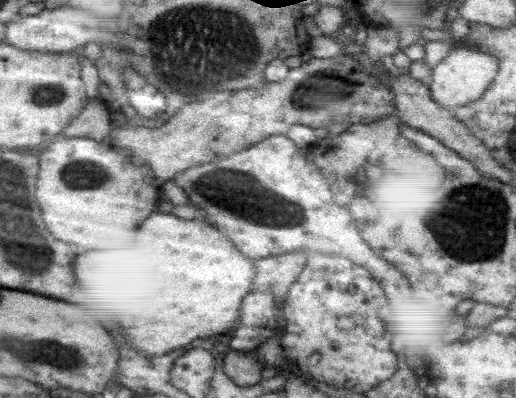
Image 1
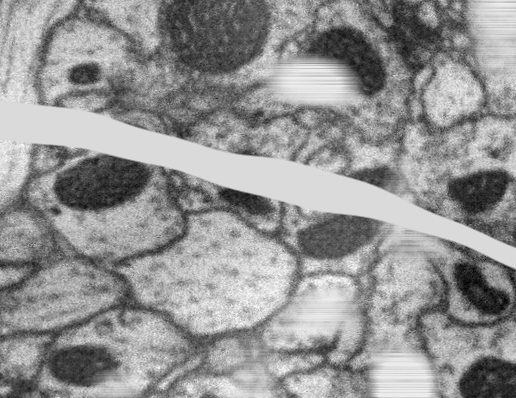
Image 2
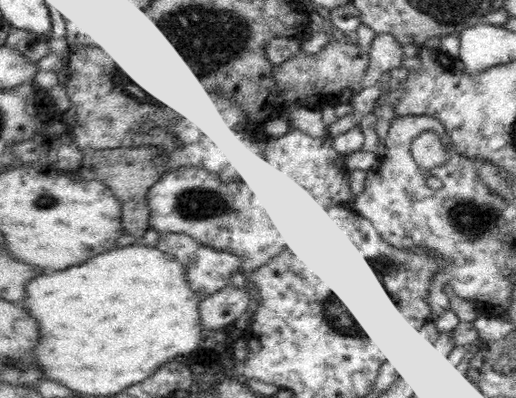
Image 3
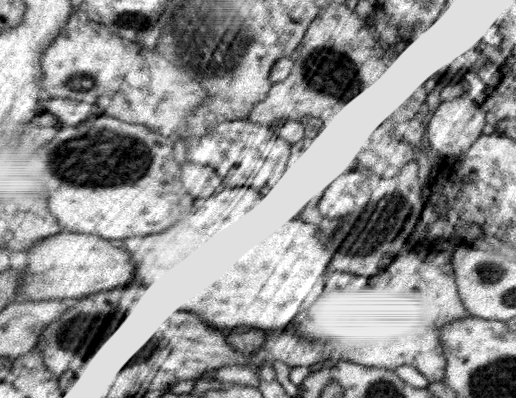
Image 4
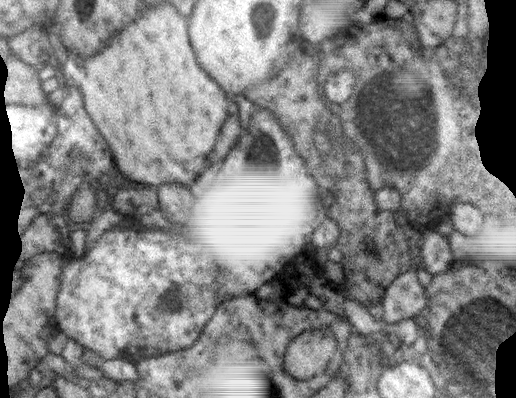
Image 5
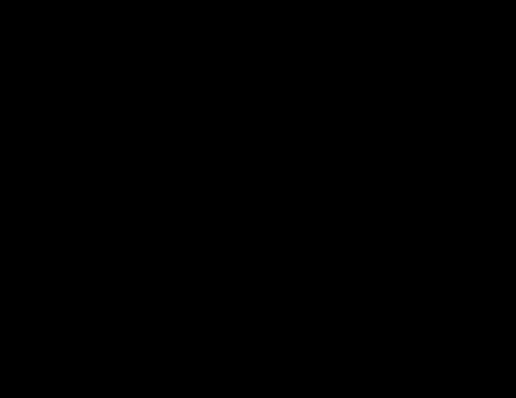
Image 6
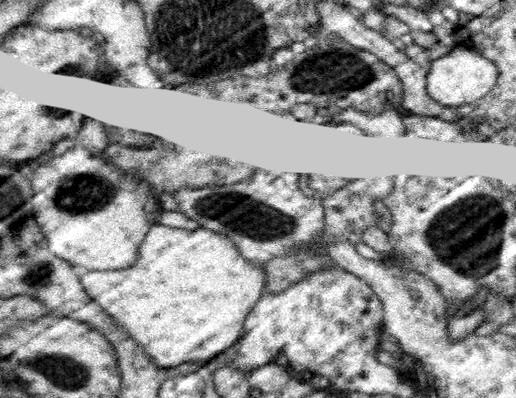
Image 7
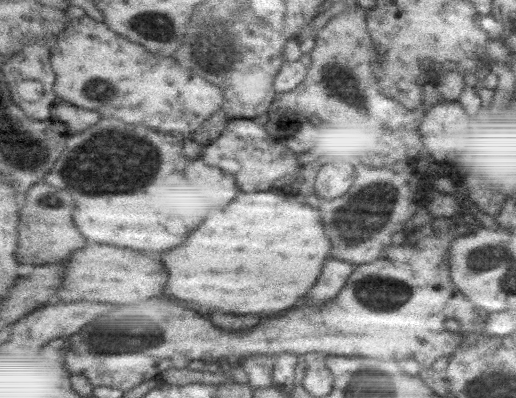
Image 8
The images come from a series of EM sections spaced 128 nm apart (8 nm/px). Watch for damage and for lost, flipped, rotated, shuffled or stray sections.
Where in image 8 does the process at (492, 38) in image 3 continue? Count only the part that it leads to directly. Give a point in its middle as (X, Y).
(446, 129)

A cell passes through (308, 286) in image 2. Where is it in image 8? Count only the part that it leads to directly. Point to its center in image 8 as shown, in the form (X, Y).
(336, 272)

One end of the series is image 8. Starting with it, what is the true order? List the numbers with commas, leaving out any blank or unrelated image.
8, 4, 2, 7, 1, 5, 3

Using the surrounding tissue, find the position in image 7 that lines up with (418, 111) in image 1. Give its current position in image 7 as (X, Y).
(421, 99)

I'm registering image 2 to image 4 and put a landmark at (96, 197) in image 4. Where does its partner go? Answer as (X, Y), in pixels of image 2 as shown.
(104, 218)

